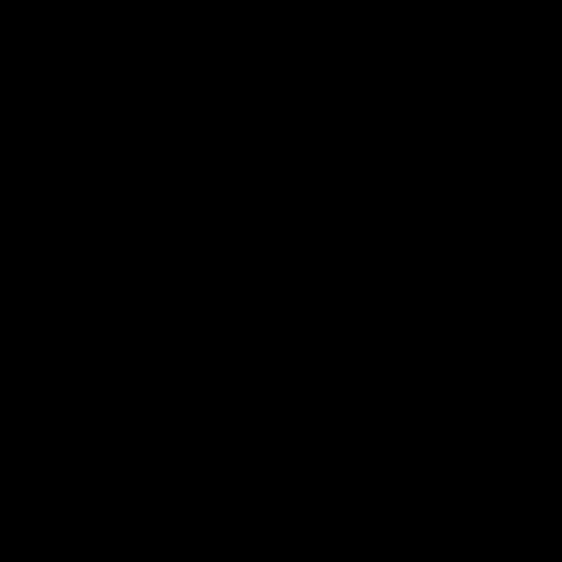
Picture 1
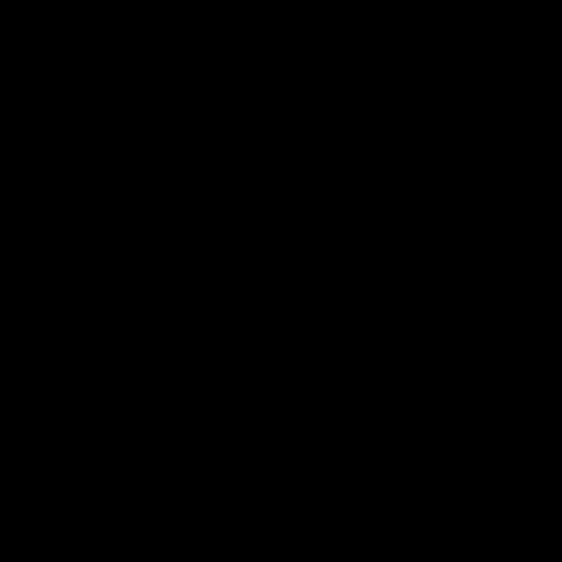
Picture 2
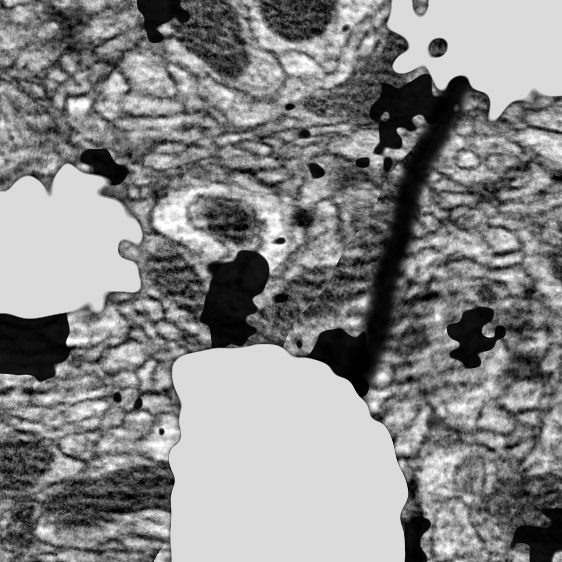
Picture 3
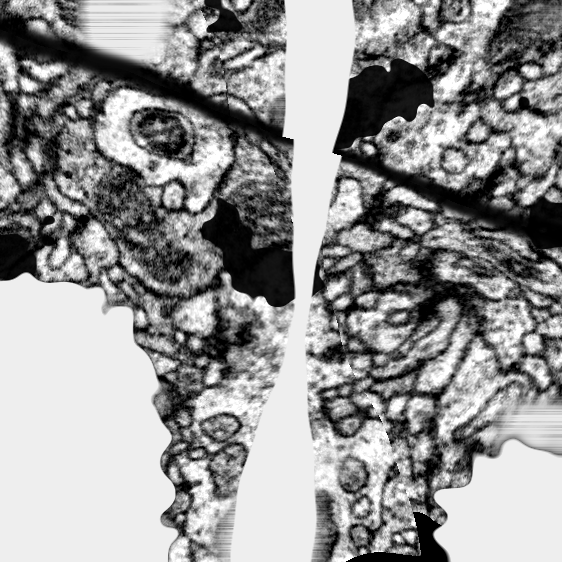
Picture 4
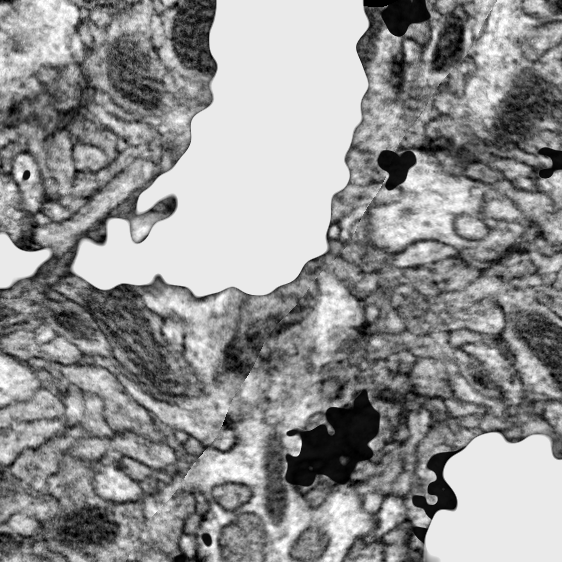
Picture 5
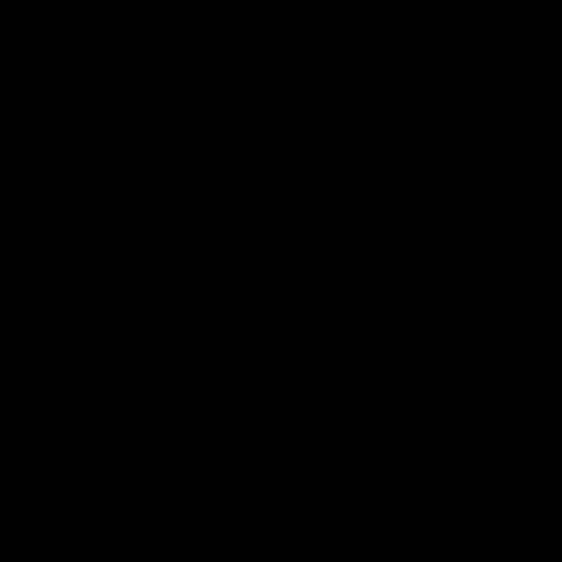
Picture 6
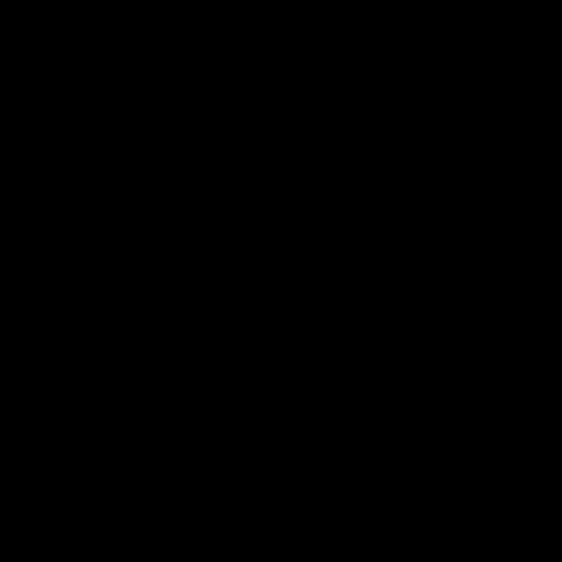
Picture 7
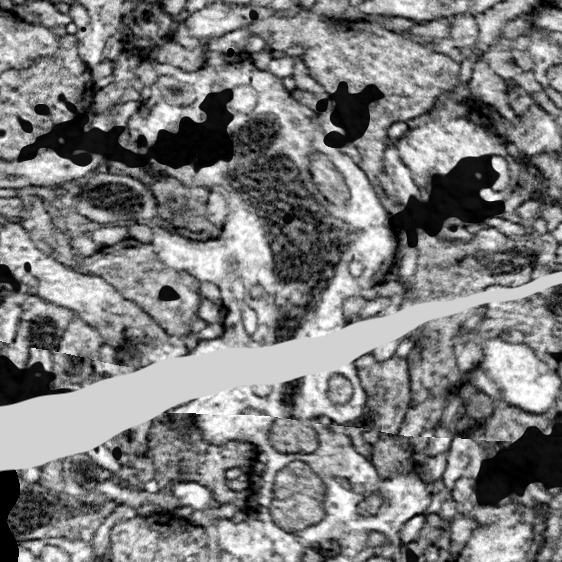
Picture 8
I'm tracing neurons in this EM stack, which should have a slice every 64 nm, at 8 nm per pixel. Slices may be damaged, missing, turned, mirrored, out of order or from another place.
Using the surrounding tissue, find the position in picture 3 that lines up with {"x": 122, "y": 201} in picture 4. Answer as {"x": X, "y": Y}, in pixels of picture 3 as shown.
{"x": 167, "y": 271}

